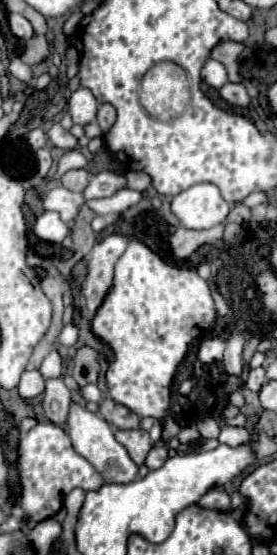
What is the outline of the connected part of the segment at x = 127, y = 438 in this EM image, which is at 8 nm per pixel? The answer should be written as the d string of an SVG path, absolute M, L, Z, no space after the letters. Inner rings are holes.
M115 430L115 436L117 440L127 448L131 460L141 466L151 450L151 440L149 440L149 434L145 430Z

